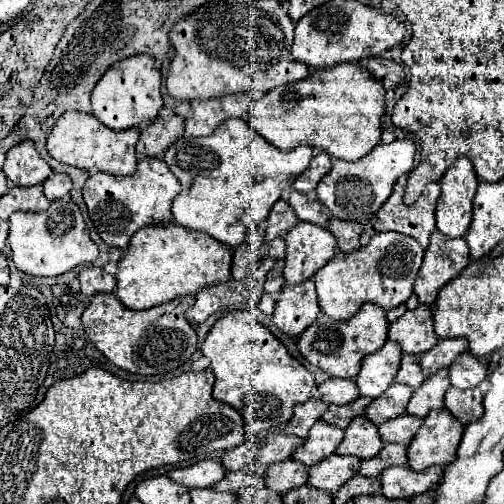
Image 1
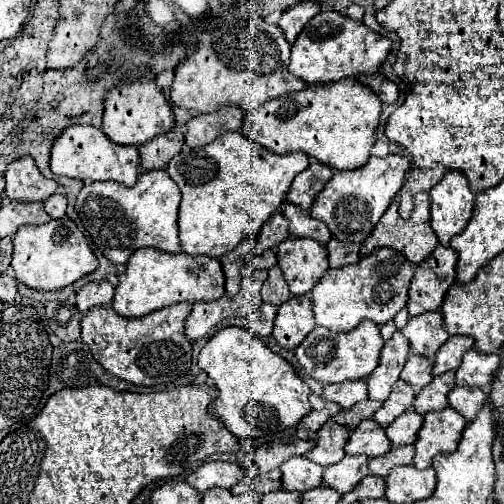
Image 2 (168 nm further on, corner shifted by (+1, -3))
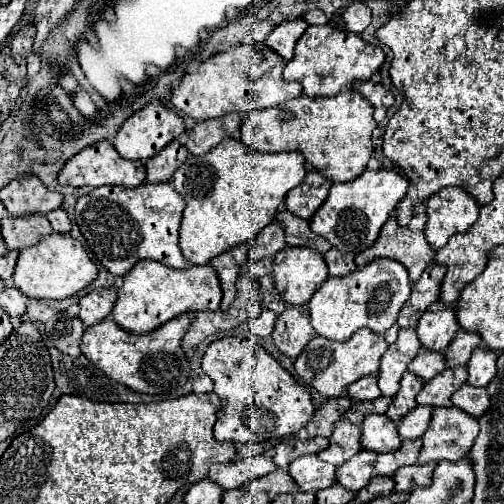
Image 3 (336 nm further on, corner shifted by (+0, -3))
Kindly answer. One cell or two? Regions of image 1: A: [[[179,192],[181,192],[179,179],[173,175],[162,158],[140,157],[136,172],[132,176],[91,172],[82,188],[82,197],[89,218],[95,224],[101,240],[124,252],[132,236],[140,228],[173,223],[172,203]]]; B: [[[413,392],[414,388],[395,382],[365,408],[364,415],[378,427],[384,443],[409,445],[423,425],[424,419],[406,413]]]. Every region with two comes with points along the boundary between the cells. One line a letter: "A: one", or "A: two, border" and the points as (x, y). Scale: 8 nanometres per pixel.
A: one
B: two, border (405, 413), (403, 412), (393, 419), (385, 421), (378, 427)

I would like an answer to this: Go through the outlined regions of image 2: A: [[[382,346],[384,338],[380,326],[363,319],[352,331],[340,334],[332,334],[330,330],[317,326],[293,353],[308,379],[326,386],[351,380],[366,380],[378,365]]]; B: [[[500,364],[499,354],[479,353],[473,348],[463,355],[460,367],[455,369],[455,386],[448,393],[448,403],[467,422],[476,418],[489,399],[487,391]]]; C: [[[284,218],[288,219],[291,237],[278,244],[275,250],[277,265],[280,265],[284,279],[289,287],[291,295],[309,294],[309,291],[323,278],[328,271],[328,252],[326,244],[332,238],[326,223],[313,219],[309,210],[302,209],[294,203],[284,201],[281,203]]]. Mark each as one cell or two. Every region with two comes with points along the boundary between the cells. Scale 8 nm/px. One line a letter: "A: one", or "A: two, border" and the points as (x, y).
A: one
B: two, border (455, 386), (479, 386), (486, 391)
C: two, border (291, 236), (307, 236), (325, 244)

